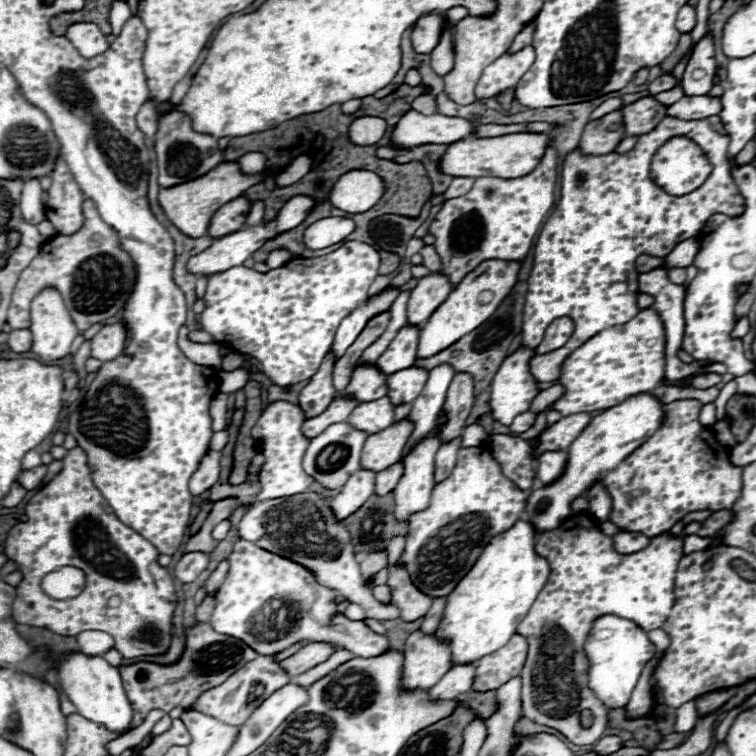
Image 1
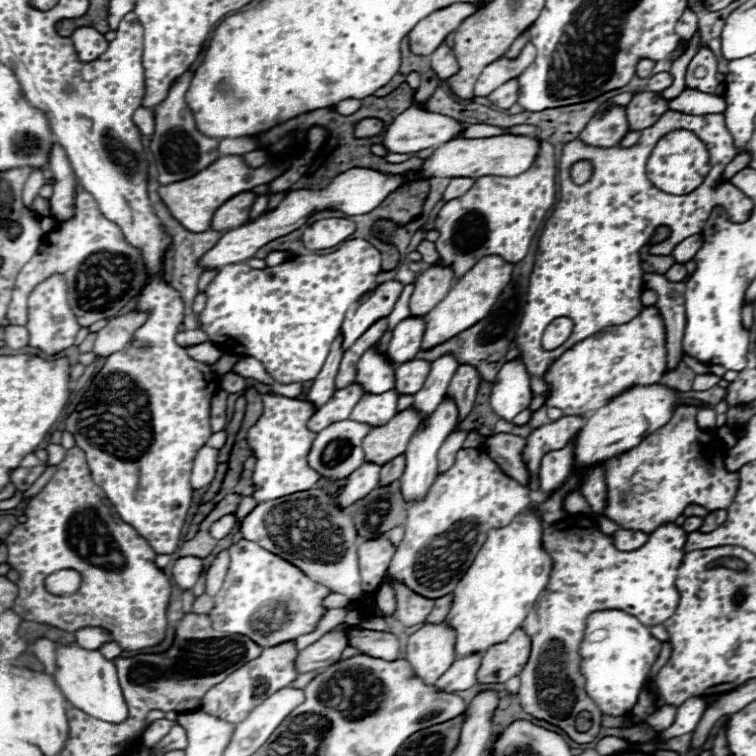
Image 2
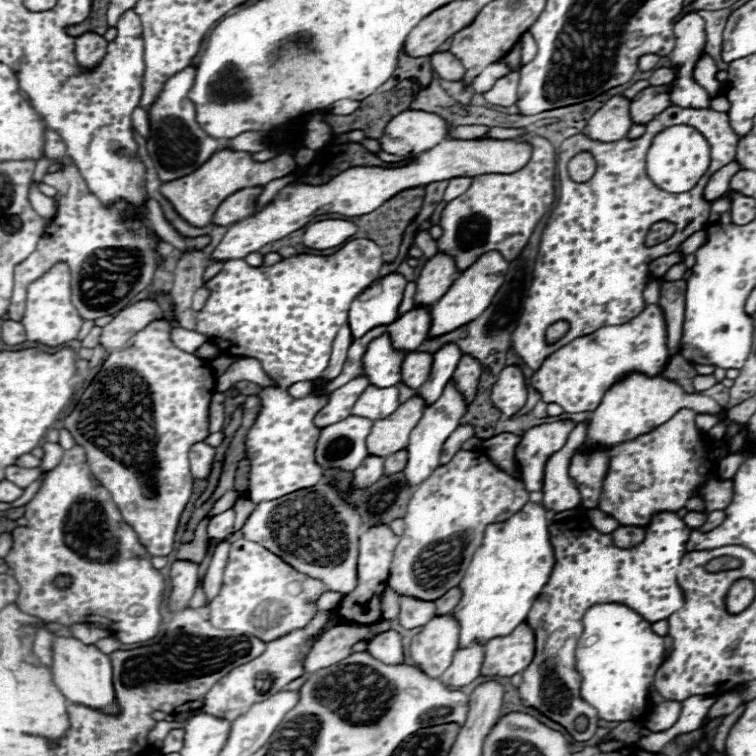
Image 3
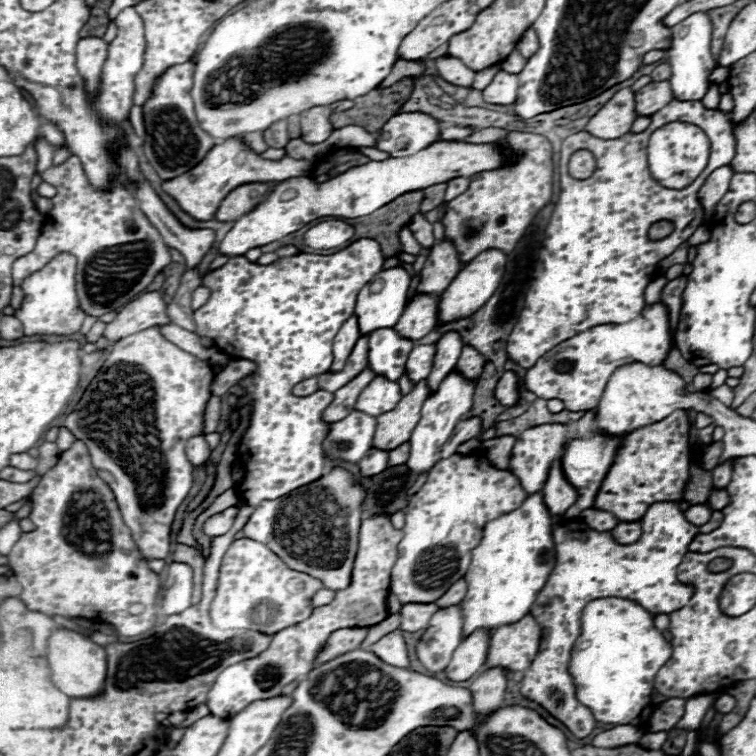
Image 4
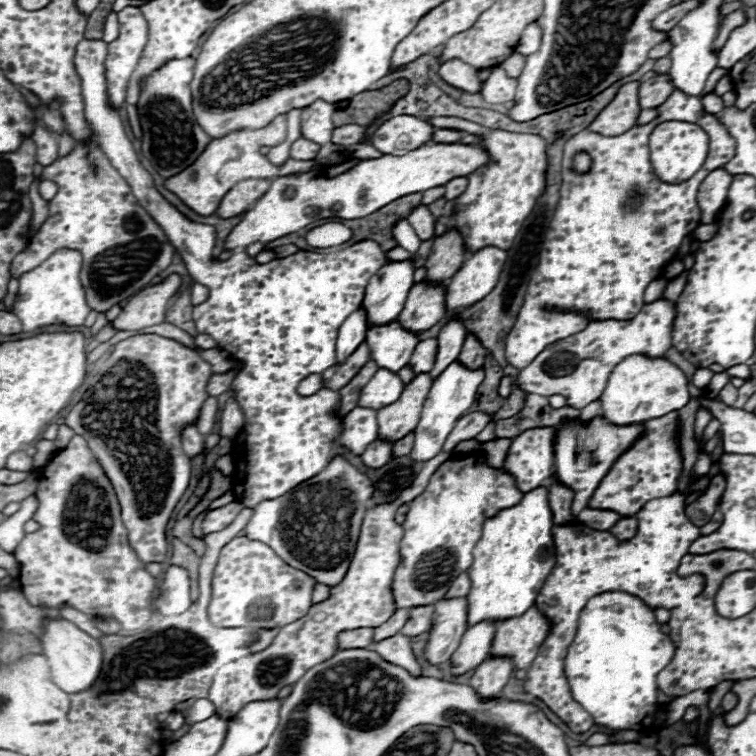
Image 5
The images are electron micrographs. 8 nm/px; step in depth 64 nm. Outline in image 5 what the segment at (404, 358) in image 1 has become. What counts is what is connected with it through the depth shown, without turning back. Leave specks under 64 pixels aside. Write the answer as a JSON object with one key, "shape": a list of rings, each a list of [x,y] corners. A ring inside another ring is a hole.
{"shape":[[[426,282],[414,284],[398,322],[402,328],[410,330],[412,334],[420,334],[432,328],[440,318],[446,316],[444,306],[446,286],[428,286]]]}

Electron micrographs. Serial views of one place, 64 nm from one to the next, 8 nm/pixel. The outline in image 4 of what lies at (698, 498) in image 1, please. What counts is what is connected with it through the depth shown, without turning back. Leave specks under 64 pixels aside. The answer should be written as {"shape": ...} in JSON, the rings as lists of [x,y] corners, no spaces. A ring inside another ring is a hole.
{"shape":[[[676,410],[662,422],[643,426],[626,436],[602,480],[594,508],[614,514],[620,522],[640,522],[656,502],[682,502],[686,482],[690,480],[690,462],[696,458],[688,438],[690,420],[686,410]],[[712,488],[712,490],[710,490],[710,496],[708,496],[708,506],[710,506],[712,510],[722,510],[728,502],[730,502],[730,496],[728,496],[726,488],[722,488],[722,490]]]}

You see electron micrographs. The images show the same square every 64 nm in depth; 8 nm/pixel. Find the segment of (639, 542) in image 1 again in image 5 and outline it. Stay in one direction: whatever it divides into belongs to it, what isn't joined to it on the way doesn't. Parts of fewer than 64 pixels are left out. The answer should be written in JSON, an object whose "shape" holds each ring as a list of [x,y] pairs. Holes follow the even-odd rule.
{"shape":[[[620,518],[612,528],[610,534],[614,534],[618,540],[630,540],[636,536],[638,530],[638,522],[636,518]]]}

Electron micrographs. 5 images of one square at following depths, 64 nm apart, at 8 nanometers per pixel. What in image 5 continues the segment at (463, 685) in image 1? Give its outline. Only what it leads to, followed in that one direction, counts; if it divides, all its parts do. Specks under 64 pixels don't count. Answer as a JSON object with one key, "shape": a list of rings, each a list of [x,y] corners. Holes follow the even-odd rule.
{"shape":[[[480,622],[466,630],[458,650],[450,658],[452,676],[462,676],[474,670],[490,654],[494,640],[494,622]]]}

